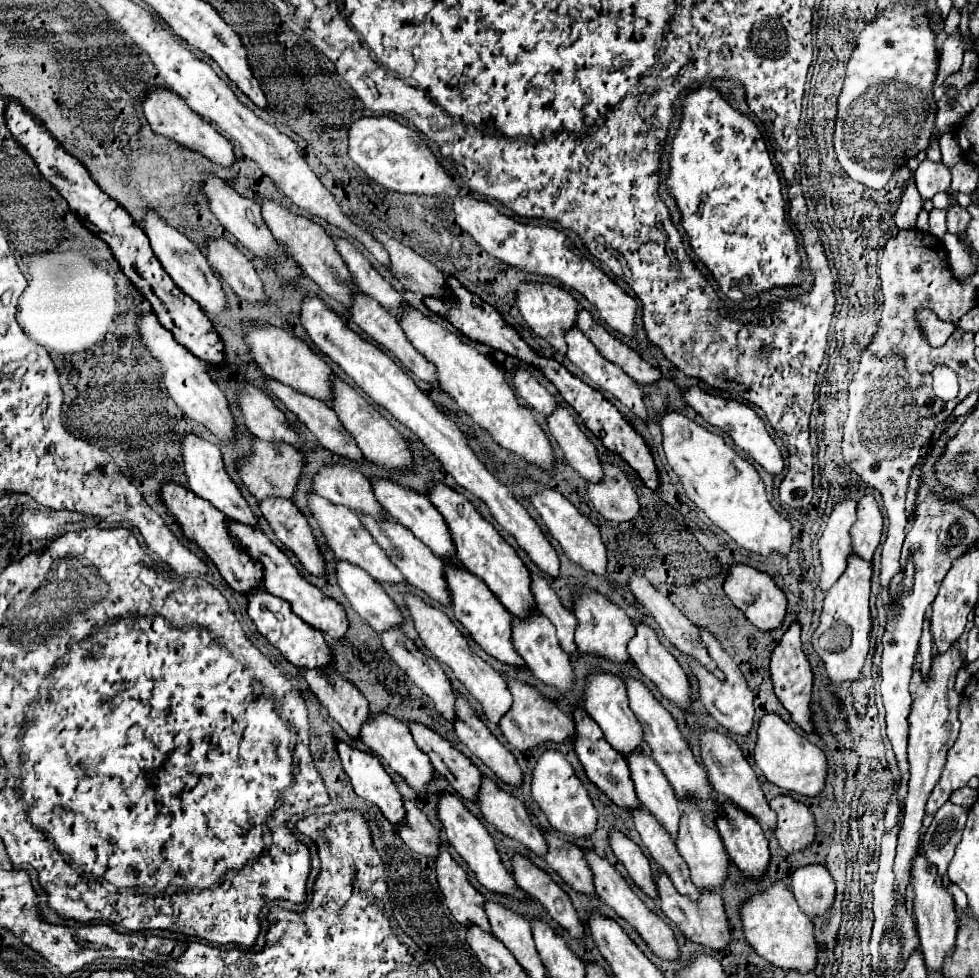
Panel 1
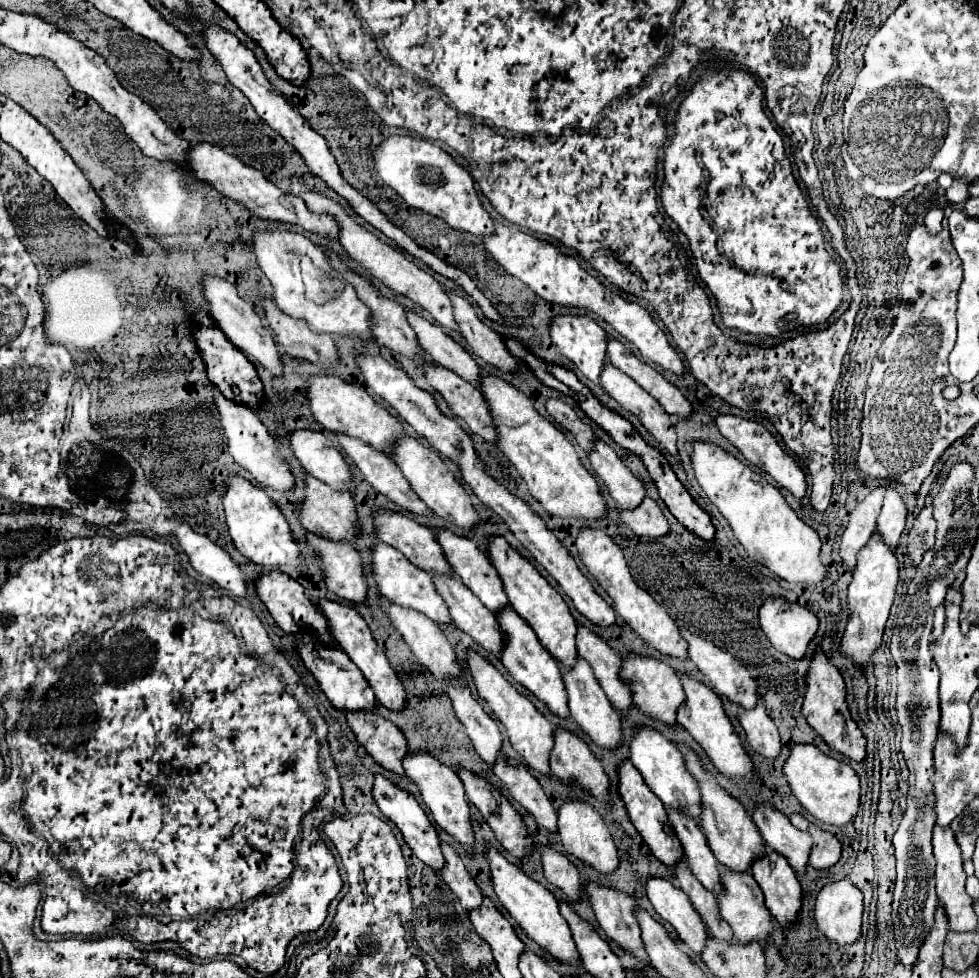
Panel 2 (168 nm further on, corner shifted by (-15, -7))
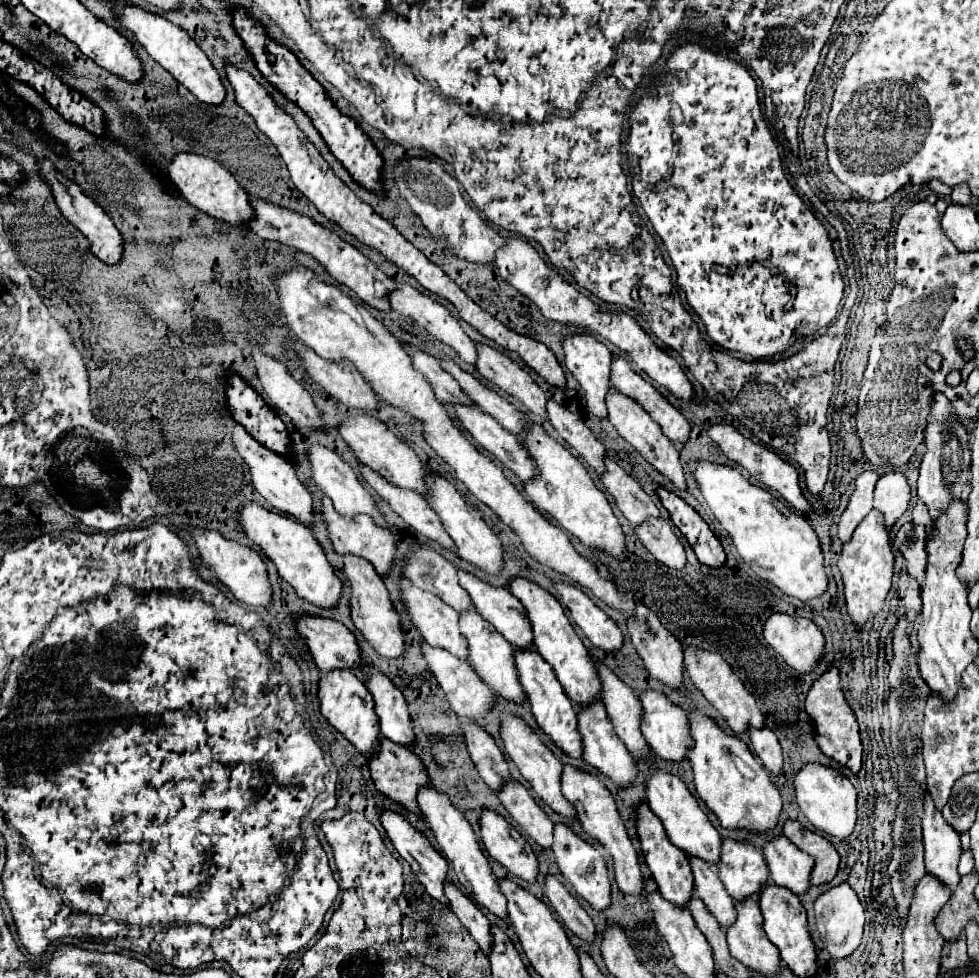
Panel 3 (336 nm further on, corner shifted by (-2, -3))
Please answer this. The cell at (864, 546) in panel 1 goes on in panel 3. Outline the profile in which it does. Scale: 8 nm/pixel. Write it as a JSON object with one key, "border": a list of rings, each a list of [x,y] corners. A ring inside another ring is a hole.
{"border":[[[886,472],[876,482],[874,508],[882,512],[886,528],[892,528],[892,524],[906,512],[908,502],[910,502],[910,488],[900,472]]]}

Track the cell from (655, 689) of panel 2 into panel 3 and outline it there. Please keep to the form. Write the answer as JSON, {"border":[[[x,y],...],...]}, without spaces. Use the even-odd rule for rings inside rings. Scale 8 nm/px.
{"border":[[[650,690],[650,692],[640,692],[638,694],[642,702],[642,734],[646,742],[652,746],[652,750],[666,760],[682,760],[686,758],[686,748],[690,748],[690,732],[688,732],[688,722],[686,716],[688,712],[678,708],[674,702],[670,702],[660,690]]]}

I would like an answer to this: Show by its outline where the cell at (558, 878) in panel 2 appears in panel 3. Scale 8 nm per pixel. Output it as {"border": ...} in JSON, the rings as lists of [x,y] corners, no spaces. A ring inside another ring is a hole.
{"border":[[[552,874],[546,876],[544,880],[544,894],[548,896],[552,908],[558,912],[558,916],[562,918],[562,922],[580,938],[584,938],[586,942],[594,940],[596,934],[596,926],[592,922],[592,918],[586,914],[586,910],[580,906],[578,898],[574,898],[568,888]]]}

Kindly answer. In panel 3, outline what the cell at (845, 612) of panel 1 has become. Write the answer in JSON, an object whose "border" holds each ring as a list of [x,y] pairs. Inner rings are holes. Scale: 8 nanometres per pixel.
{"border":[[[872,510],[854,530],[852,540],[842,548],[840,558],[838,558],[838,568],[842,572],[844,580],[844,598],[846,598],[846,608],[848,616],[852,622],[862,628],[870,616],[878,614],[884,598],[890,590],[890,580],[892,580],[892,570],[894,566],[894,554],[890,550],[890,536],[888,530],[882,522],[882,514],[878,510]]]}

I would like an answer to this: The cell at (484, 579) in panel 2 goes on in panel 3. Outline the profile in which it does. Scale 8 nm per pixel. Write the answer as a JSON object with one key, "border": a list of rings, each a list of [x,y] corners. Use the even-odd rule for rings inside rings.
{"border":[[[458,570],[458,580],[460,580],[462,588],[470,594],[474,608],[480,612],[480,616],[484,616],[514,648],[530,648],[532,646],[530,622],[526,618],[524,606],[506,588],[496,588],[496,586],[488,584],[486,580],[482,580],[476,574],[470,574],[466,570]]]}

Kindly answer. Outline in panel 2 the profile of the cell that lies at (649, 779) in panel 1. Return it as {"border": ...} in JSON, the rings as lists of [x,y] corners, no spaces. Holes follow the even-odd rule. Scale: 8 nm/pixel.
{"border":[[[671,812],[669,820],[679,836],[679,842],[685,848],[685,860],[689,870],[709,892],[719,896],[723,892],[723,884],[719,878],[719,862],[715,860],[699,824],[695,824],[695,820],[687,820],[685,816],[671,816]]]}

